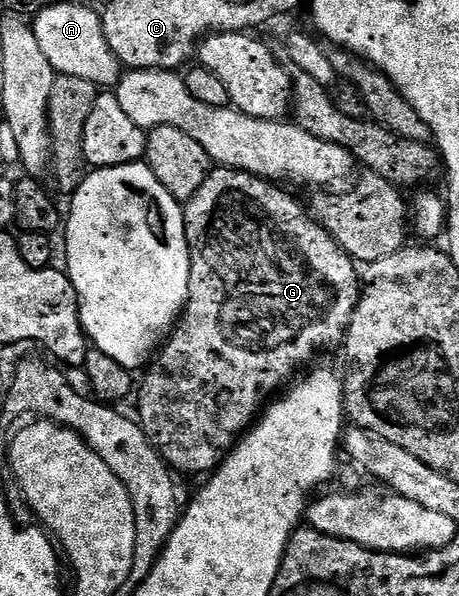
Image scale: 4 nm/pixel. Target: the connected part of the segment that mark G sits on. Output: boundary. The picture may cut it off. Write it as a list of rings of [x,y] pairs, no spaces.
[[[217,167],[210,172],[203,187],[195,191],[193,198],[184,202],[185,234],[189,244],[189,262],[191,263],[189,298],[185,304],[185,311],[181,314],[171,336],[164,342],[163,348],[156,354],[152,364],[148,366],[144,374],[146,375],[145,382],[142,385],[140,382],[139,392],[135,397],[135,402],[137,401],[135,417],[145,433],[145,438],[153,444],[153,450],[165,460],[165,464],[174,474],[212,474],[219,464],[219,458],[228,454],[242,434],[258,420],[266,404],[265,396],[273,392],[276,394],[290,380],[288,377],[304,361],[311,360],[320,349],[329,349],[332,345],[340,346],[345,340],[345,332],[349,329],[353,312],[363,292],[358,266],[349,254],[343,252],[335,238],[313,218],[310,210],[306,206],[304,209],[291,194],[284,193],[281,189],[284,188],[280,184],[264,177],[242,173],[240,169]]]

